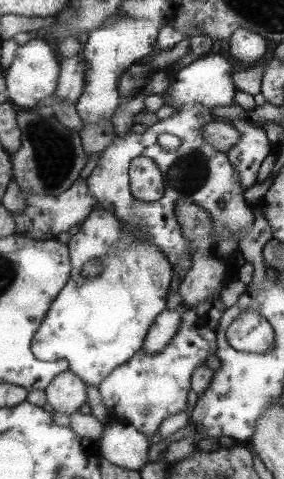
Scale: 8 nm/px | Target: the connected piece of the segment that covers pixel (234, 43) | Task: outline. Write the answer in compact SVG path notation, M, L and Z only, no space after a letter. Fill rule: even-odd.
M239 28L231 37L229 48L226 50L232 60L236 61L238 68L246 66L252 68L252 64L266 54L266 40L262 36Z

